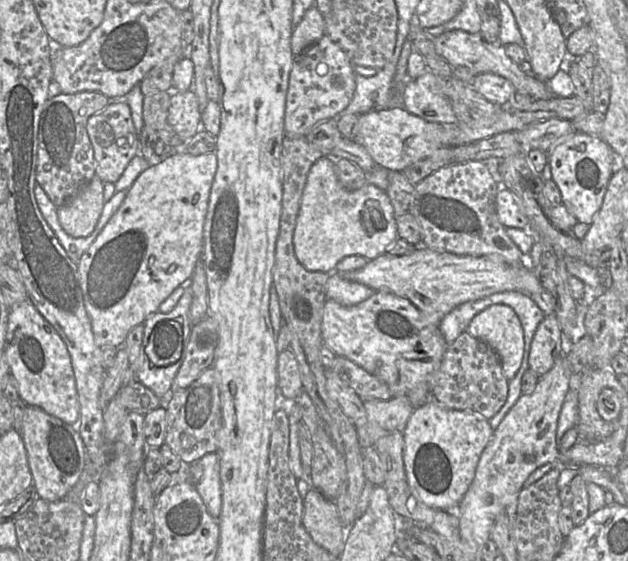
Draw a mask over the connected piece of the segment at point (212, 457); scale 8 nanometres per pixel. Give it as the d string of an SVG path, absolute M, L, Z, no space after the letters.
M208 453L198 461L203 467L203 475L194 484L209 514L218 520L222 508L220 481L220 457L218 453Z

